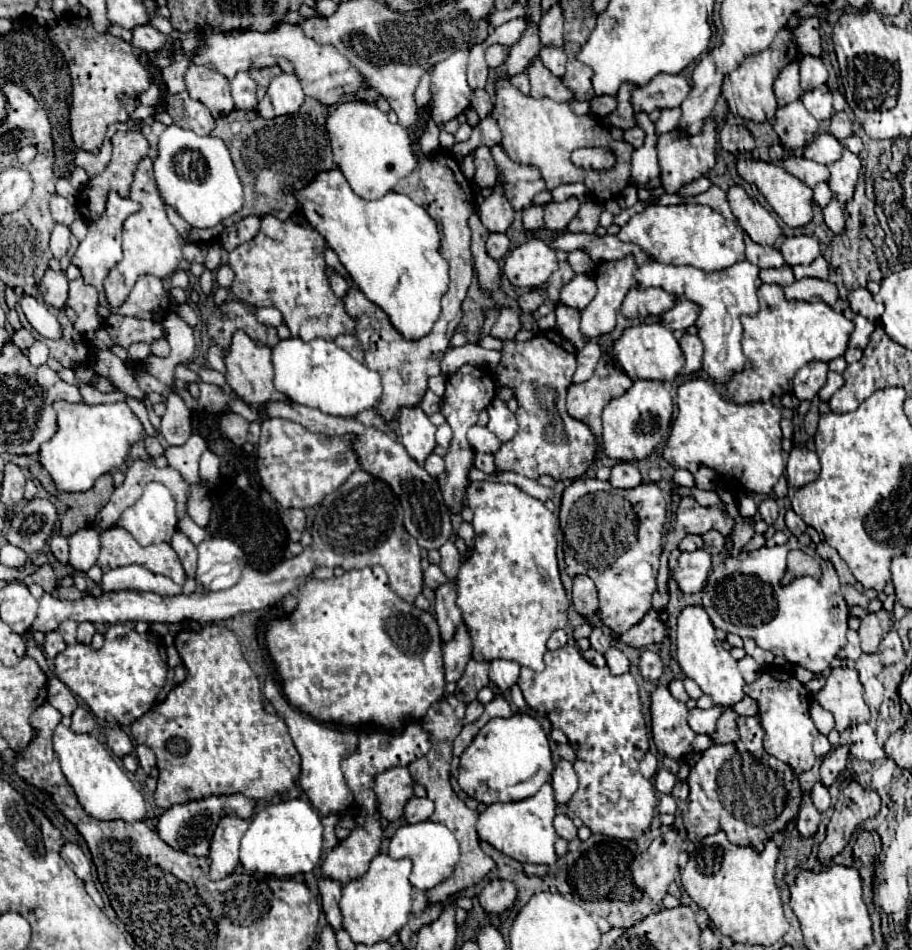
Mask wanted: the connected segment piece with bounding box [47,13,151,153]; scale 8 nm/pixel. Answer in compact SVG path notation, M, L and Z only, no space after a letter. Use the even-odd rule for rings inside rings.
M63 15L61 21L57 21L55 27L49 31L51 41L61 49L73 81L73 105L71 105L71 135L81 151L97 153L105 131L111 123L126 122L128 113L133 113L139 101L119 101L119 95L128 94L139 97L149 89L149 73L147 69L137 61L137 57L131 51L131 45L119 37L113 37L109 33L97 33L93 29L91 19L83 19L79 15ZM99 75L99 79L97 79ZM121 105L127 112L121 111Z

